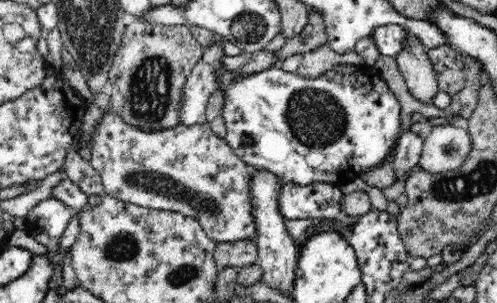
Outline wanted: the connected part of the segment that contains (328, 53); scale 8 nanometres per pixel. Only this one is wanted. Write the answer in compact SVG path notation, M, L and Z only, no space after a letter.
M327 42L302 54L297 73L304 78L316 78L338 64L363 66L363 58L354 50L338 54Z

